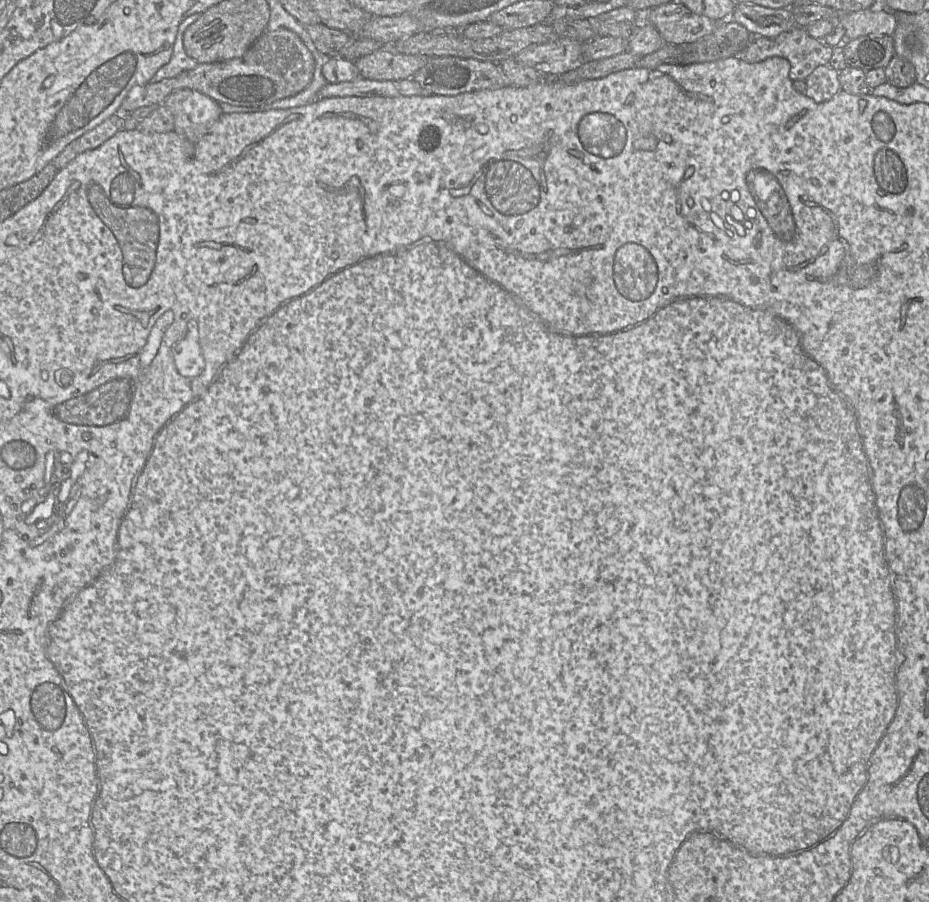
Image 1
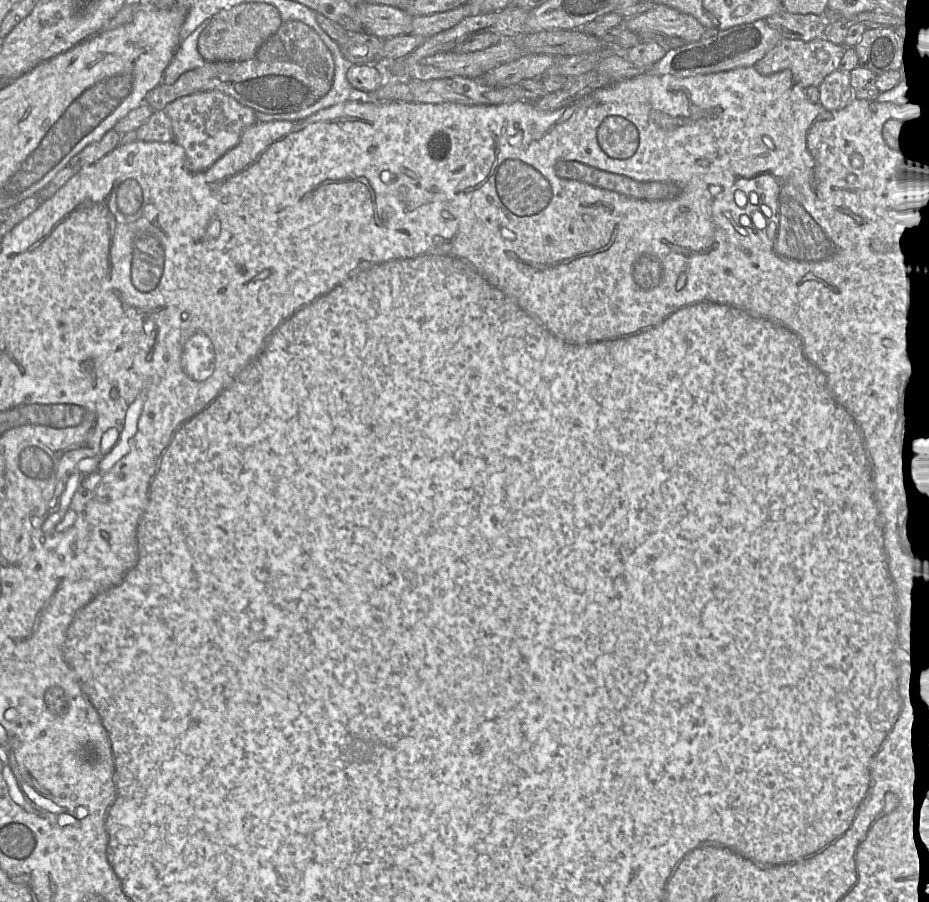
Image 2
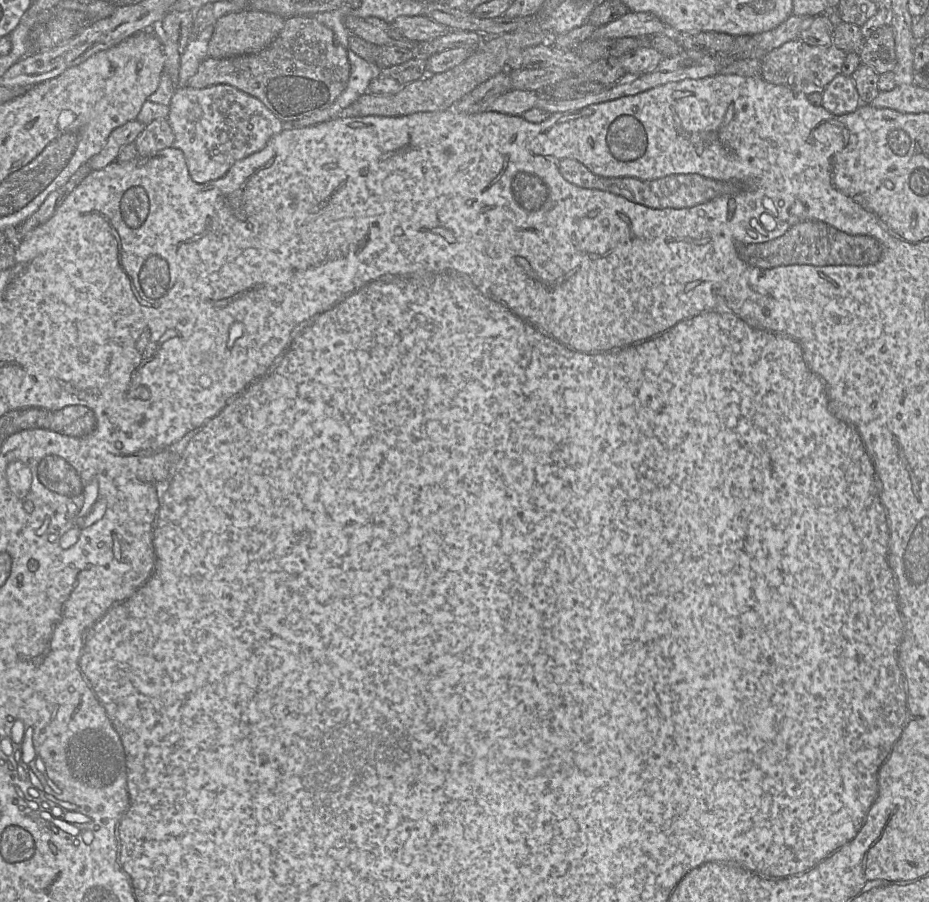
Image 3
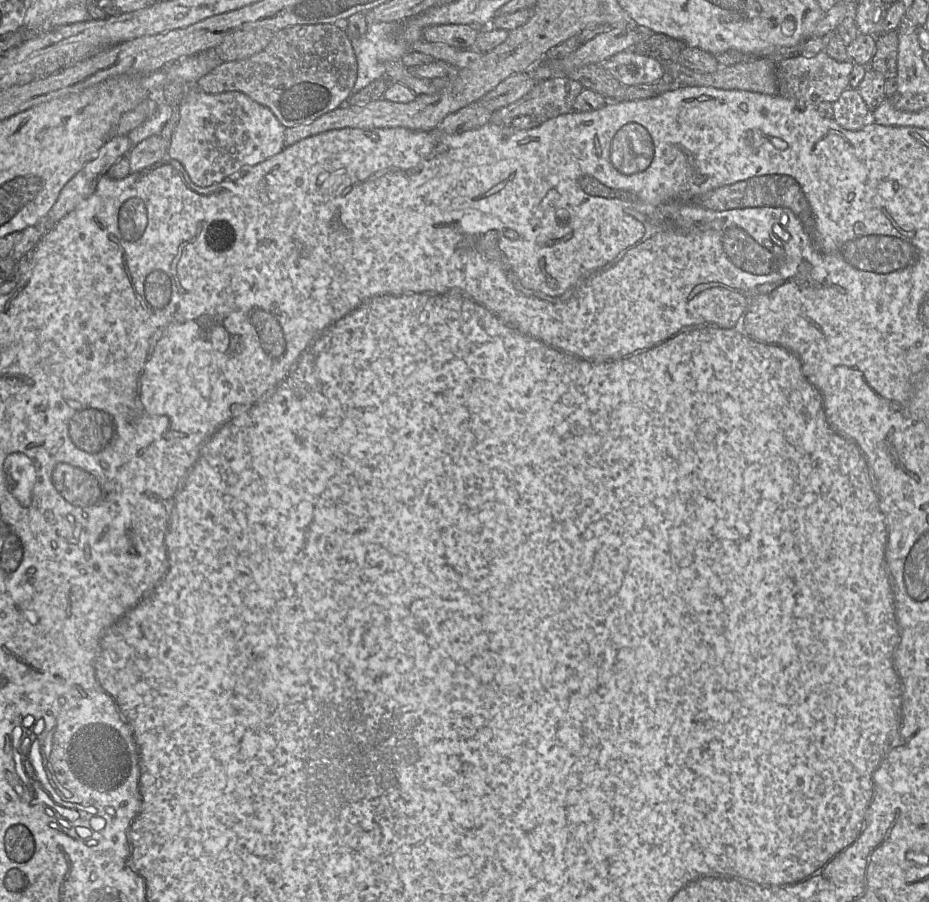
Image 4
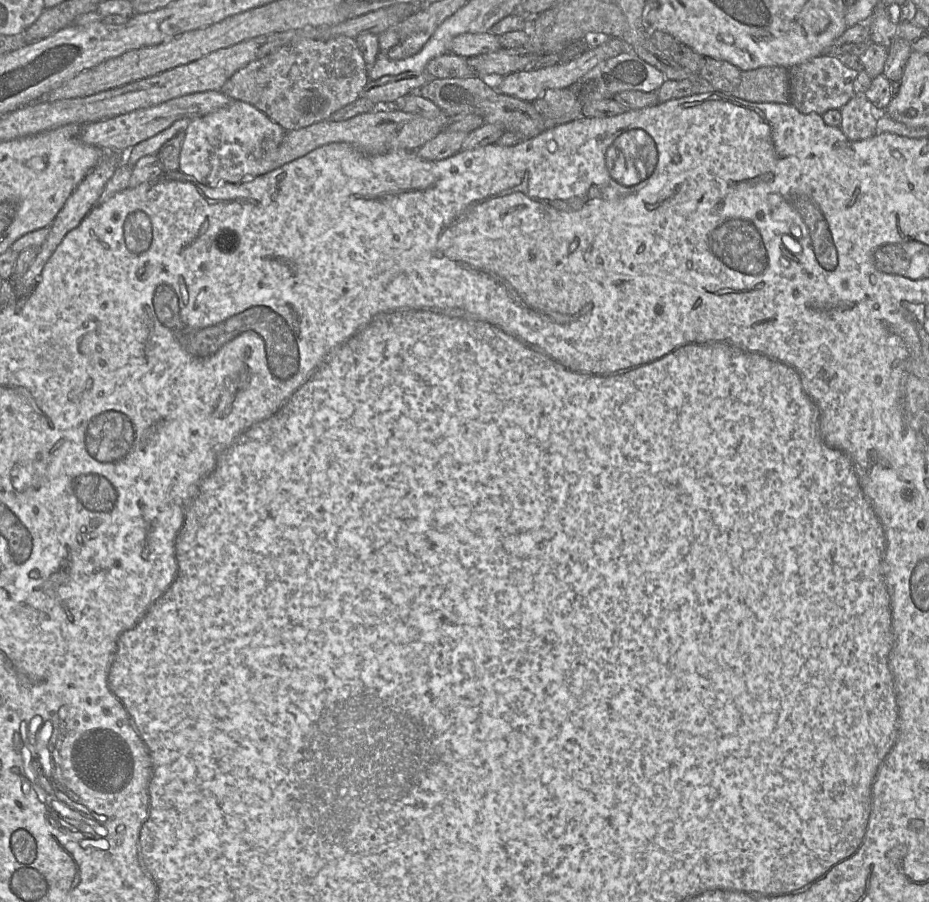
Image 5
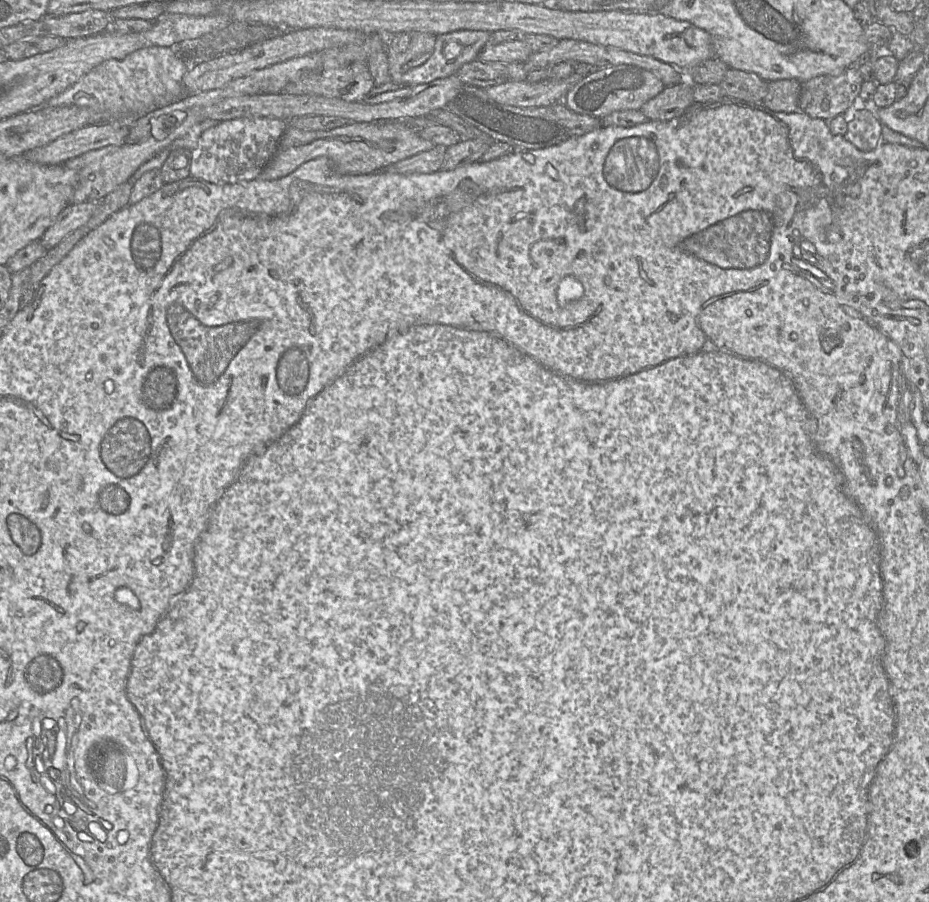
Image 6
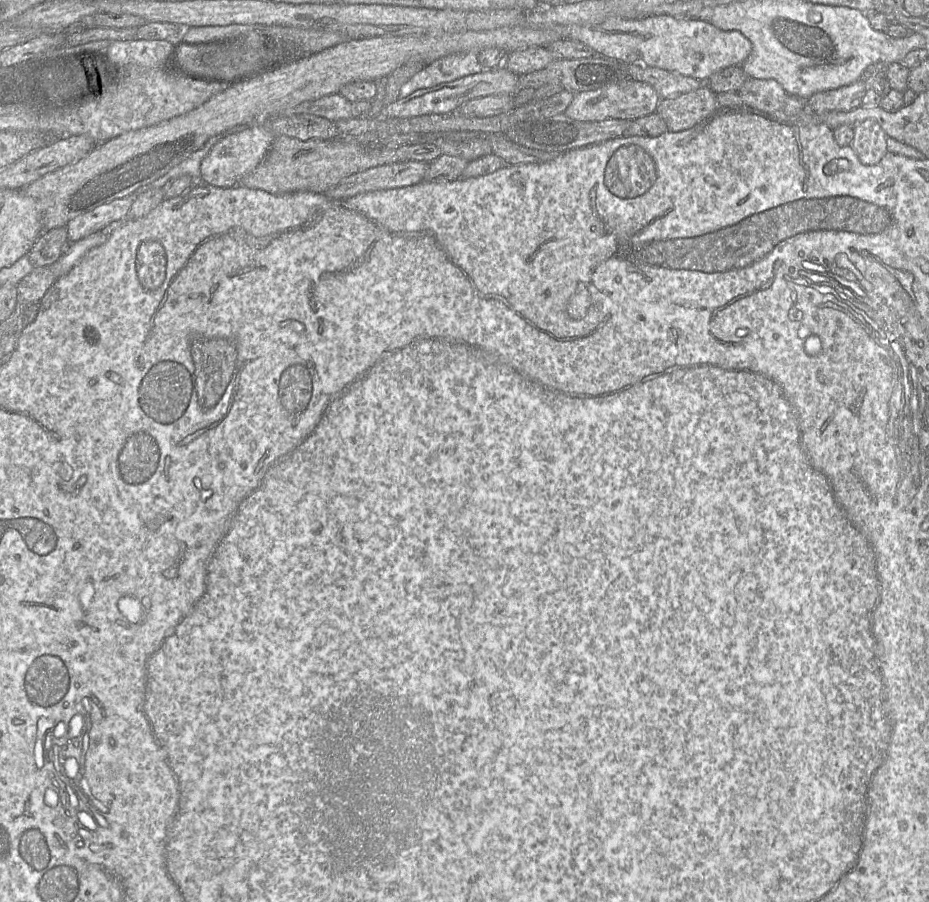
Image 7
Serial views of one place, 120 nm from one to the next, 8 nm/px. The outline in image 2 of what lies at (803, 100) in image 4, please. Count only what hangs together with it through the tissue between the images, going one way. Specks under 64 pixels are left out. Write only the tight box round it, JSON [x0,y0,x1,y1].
[753,38,845,89]

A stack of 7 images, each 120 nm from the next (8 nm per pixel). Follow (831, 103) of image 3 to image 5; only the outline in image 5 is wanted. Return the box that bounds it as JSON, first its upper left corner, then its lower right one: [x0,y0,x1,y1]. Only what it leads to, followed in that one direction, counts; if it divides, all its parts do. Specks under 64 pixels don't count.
[839,94,878,141]

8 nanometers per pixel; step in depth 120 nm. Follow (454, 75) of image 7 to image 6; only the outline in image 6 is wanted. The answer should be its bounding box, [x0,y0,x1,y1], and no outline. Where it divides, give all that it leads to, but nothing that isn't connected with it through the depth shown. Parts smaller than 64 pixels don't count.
[390,30,490,86]

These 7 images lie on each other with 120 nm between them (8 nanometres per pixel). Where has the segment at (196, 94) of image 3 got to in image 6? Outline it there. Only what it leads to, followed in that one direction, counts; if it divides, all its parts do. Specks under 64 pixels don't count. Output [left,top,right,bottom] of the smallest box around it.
[190,118,287,184]

